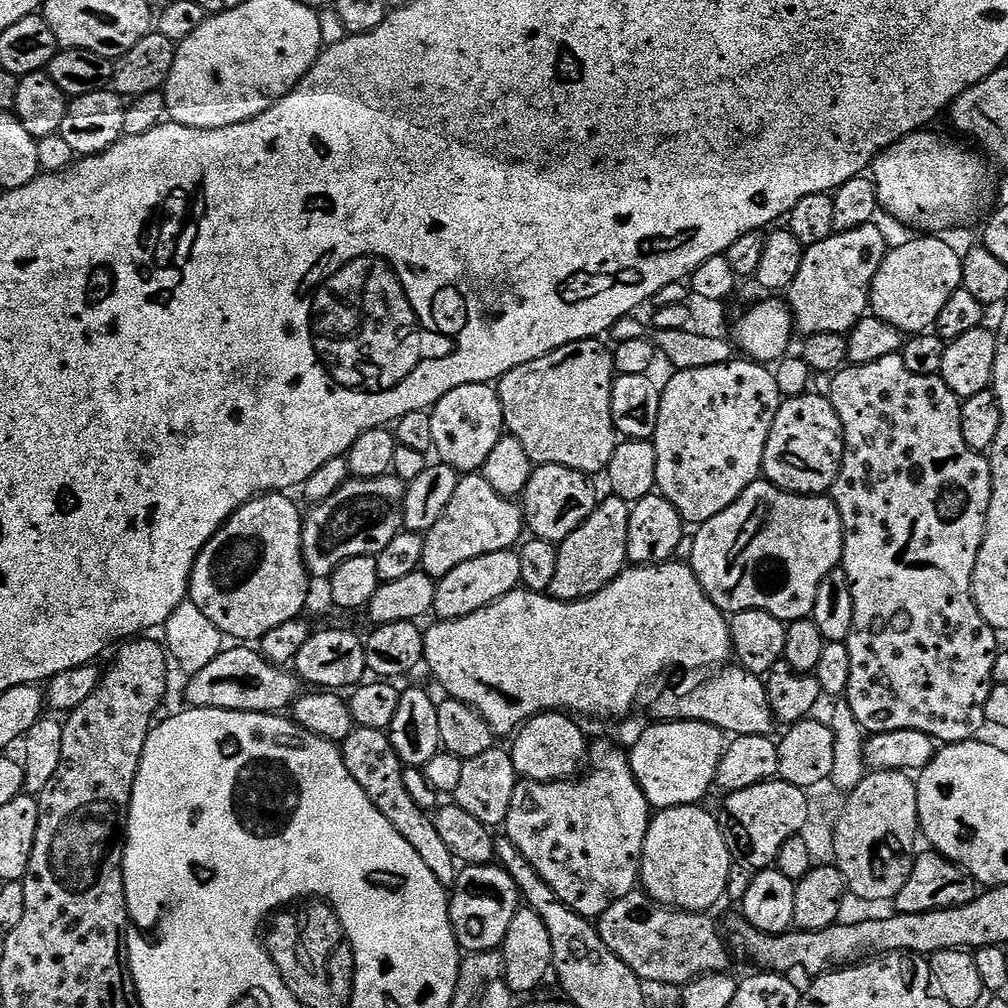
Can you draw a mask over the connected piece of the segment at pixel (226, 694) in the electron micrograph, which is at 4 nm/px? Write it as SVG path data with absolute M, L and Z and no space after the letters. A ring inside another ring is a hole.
M228 646L225 647L223 652L218 654L218 658L214 658L214 662L210 662L207 666L202 666L202 670L191 673L187 677L188 685L184 688L184 696L188 699L186 702L188 708L217 708L218 710L230 710L231 712L270 712L273 714L283 713L285 710L291 709L300 695L302 695L302 681L299 676L293 674L291 671L285 670L281 665L271 664L266 657L260 655L259 651L253 650L252 652L248 646Z

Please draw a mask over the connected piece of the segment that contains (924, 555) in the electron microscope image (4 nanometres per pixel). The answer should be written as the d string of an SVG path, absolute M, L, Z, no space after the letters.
M897 354L887 356L886 358L878 358L878 362L870 362L869 364L853 364L845 366L835 373L833 380L833 394L831 396L832 405L840 419L840 425L844 431L844 457L840 463L838 470L838 478L832 483L830 489L830 499L836 503L838 514L842 518L842 530L844 531L844 559L842 567L844 572L850 578L850 590L854 598L854 626L850 630L846 641L850 650L850 682L848 683L848 691L846 699L850 704L850 708L854 712L854 718L868 734L877 732L893 732L894 730L922 730L922 734L932 737L933 740L941 745L960 744L963 740L971 740L981 735L980 728L985 727L984 715L986 714L986 698L990 698L990 690L992 689L992 675L994 674L994 662L998 655L998 647L996 648L996 639L998 633L996 629L991 628L986 622L986 618L982 618L982 614L978 610L976 600L972 596L972 575L974 574L974 566L978 562L978 554L980 547L984 541L984 531L986 530L986 522L988 521L988 511L990 510L990 498L992 497L992 465L987 455L970 450L970 446L966 446L966 442L962 438L962 418L960 417L961 399L953 394L950 386L946 386L946 382L939 376L923 376L922 374L910 374L910 370L906 370L906 366L902 362L902 358Z

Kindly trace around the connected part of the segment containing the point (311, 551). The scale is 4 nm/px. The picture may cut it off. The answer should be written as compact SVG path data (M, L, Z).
M394 475L369 480L349 479L320 504L311 505L303 517L302 558L309 577L327 581L350 558L376 556L404 527L405 481Z

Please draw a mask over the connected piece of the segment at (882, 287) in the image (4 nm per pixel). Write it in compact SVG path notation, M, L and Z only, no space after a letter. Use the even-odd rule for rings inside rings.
M924 234L921 240L908 240L891 249L872 283L871 315L890 322L905 334L927 332L935 325L938 313L950 294L962 287L962 256L936 234Z

